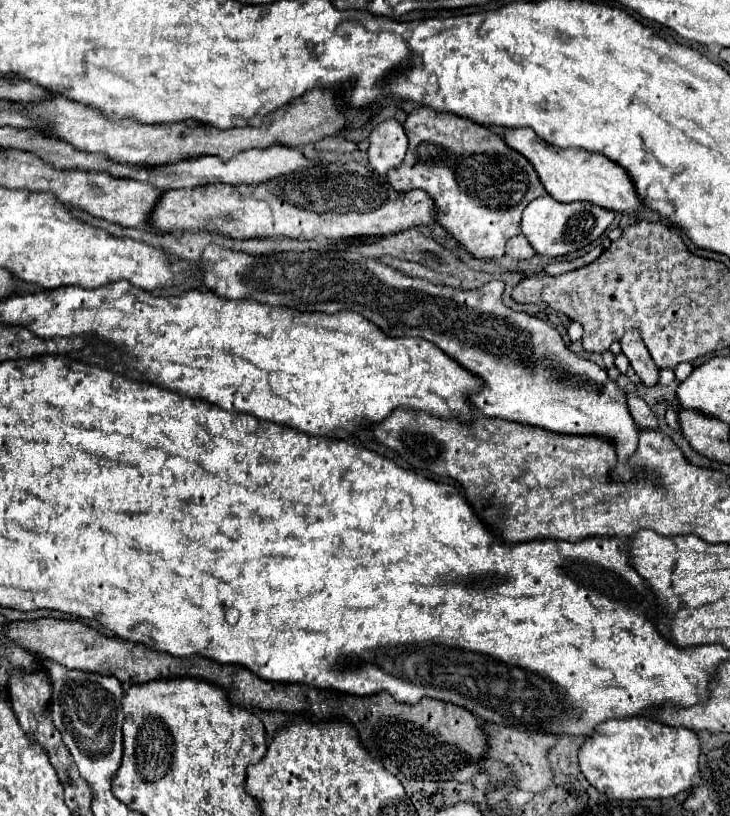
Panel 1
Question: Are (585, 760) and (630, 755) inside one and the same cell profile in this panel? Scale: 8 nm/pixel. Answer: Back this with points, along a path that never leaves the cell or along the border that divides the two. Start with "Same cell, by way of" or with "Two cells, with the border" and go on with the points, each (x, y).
Same cell, by way of (613, 765)

